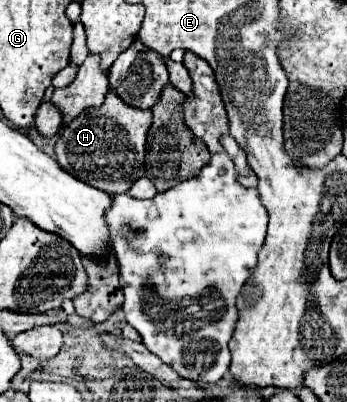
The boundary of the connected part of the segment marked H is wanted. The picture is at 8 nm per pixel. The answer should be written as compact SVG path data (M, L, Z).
M110 89L100 107L86 109L60 131L54 145L56 161L66 173L96 189L126 193L130 185L144 175L144 145L150 123L150 109L132 109Z

